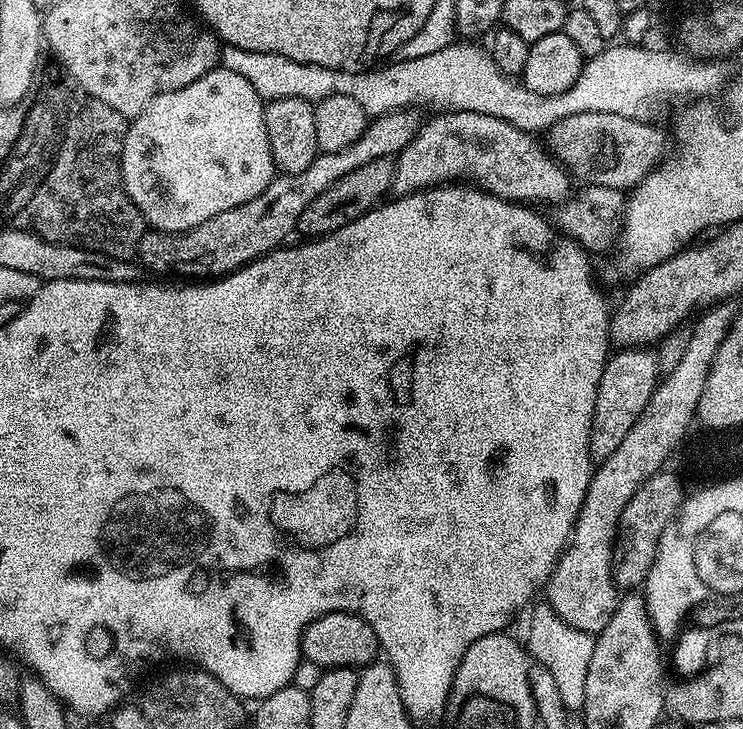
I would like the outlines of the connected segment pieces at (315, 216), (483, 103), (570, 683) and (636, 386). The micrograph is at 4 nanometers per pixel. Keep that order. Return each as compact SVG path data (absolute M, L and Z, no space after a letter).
M374 158L374 162L366 162L366 166L358 166L358 170L350 170L346 178L338 178L334 186L322 190L322 194L318 194L318 198L314 198L314 202L302 210L296 223L296 232L304 235L301 236L304 238L319 238L354 222L362 214L377 207L392 192L395 173L396 165L389 158Z
M453 42L434 54L426 54L426 58L397 59L396 64L385 63L363 72L330 70L294 62L282 54L262 54L258 50L230 47L221 51L220 64L246 78L265 102L278 98L319 102L327 96L345 96L354 98L369 118L420 106L416 104L433 104L436 110L490 114L490 118L502 118L502 122L510 122L510 126L518 126L518 130L533 134L547 133L562 118L570 118L570 114L587 112L622 114L626 118L656 122L675 100L695 102L719 93L722 88L720 68L716 65L719 63L711 59L693 59L680 50L663 52L660 48L616 42L585 63L578 74L578 82L574 82L570 90L543 96L534 94L534 90L500 72L487 47L479 48L476 42L460 43L464 44Z
M546 602L535 603L529 614L528 628L526 624L524 632L525 647L554 680L564 708L570 712L579 711L585 702L586 673L589 670L595 637L565 623Z
M622 348L613 351L608 357L608 365L602 370L602 378L598 382L598 394L594 402L594 418L588 435L588 445L593 461L599 462L610 458L622 438L626 438L630 426L638 422L638 414L646 410L646 402L654 394L662 373L656 363L656 352L643 348Z

